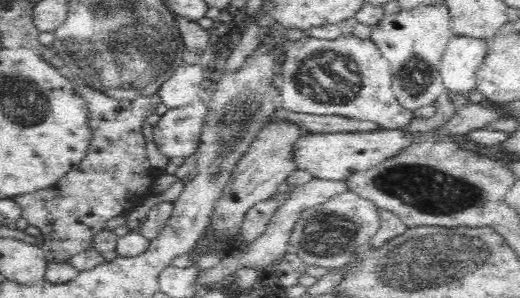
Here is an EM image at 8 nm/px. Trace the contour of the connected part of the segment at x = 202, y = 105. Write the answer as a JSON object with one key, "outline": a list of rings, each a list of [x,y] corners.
{"outline":[[[205,79],[194,102],[186,107],[169,109],[153,125],[153,141],[168,159],[186,158],[197,151],[201,128],[216,89],[216,82]]]}

